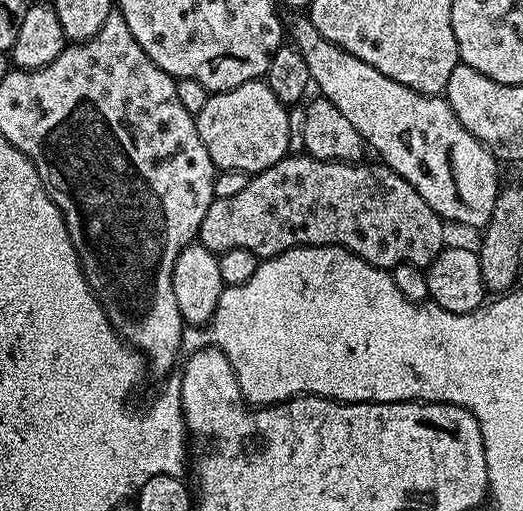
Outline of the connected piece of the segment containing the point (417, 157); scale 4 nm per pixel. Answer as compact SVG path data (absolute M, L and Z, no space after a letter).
M310 18L293 20L291 31L289 27L289 39L301 53L301 57L305 57L305 65L309 65L314 90L319 90L316 92L322 98L337 105L339 112L353 124L353 129L361 133L364 144L370 150L372 147L386 166L391 167L405 181L409 181L409 185L413 185L413 189L417 189L417 193L425 197L427 204L439 214L440 219L448 224L460 223L463 227L476 229L487 226L493 213L493 205L499 196L501 163L488 147L481 145L481 141L477 141L477 137L469 133L469 129L465 129L465 125L461 125L461 121L457 121L457 113L453 113L446 98L422 95L385 77L385 73L377 73L377 69L373 69L373 65L365 65L361 57L345 53L345 49L333 45L333 41L321 37Z

